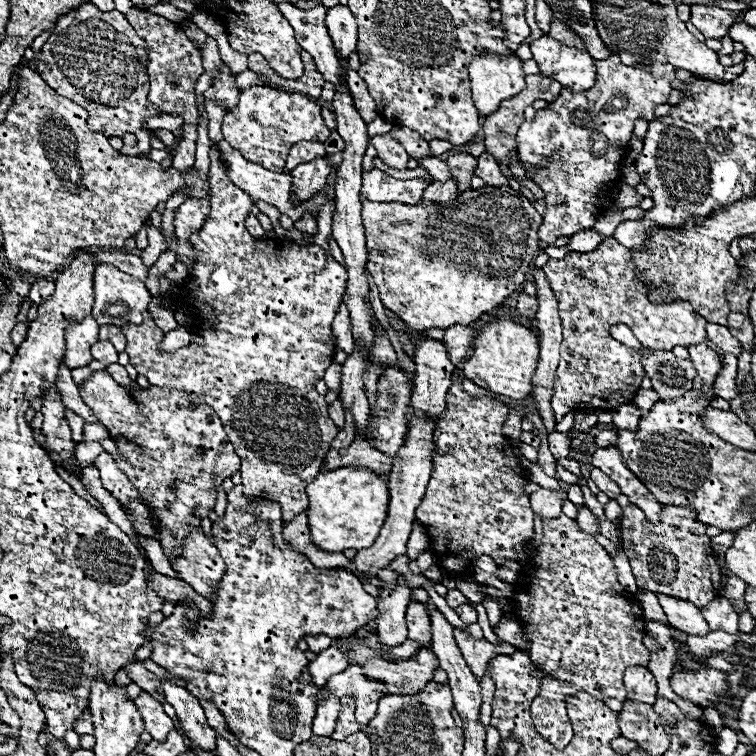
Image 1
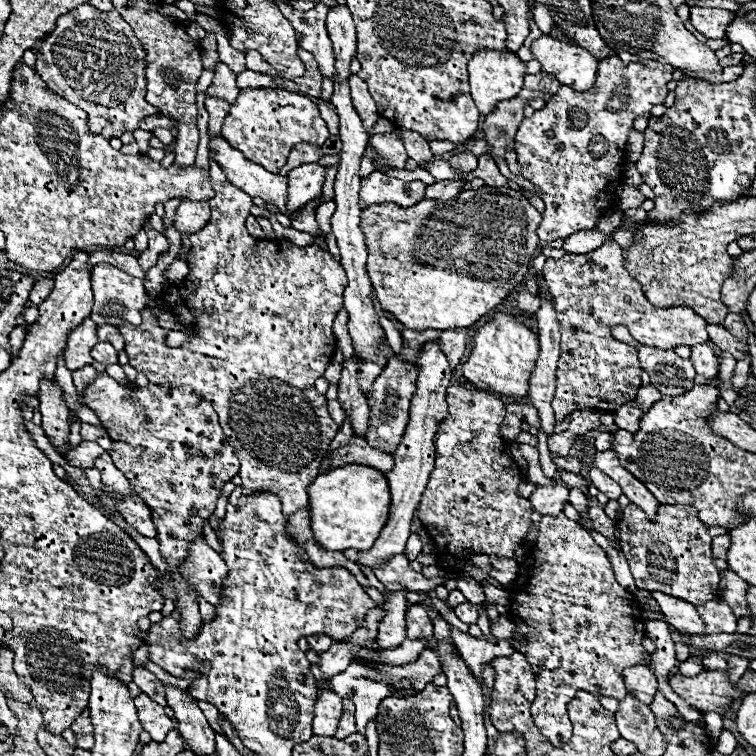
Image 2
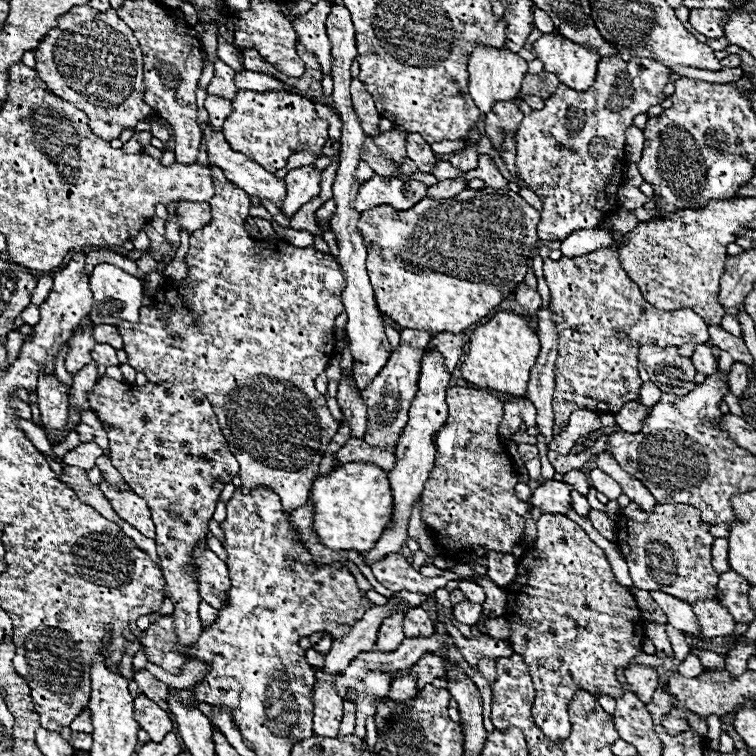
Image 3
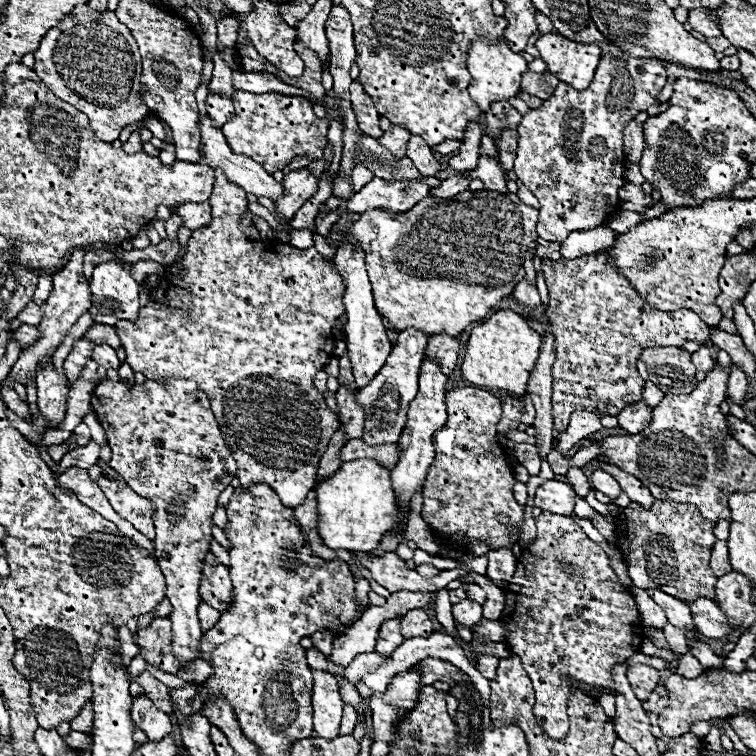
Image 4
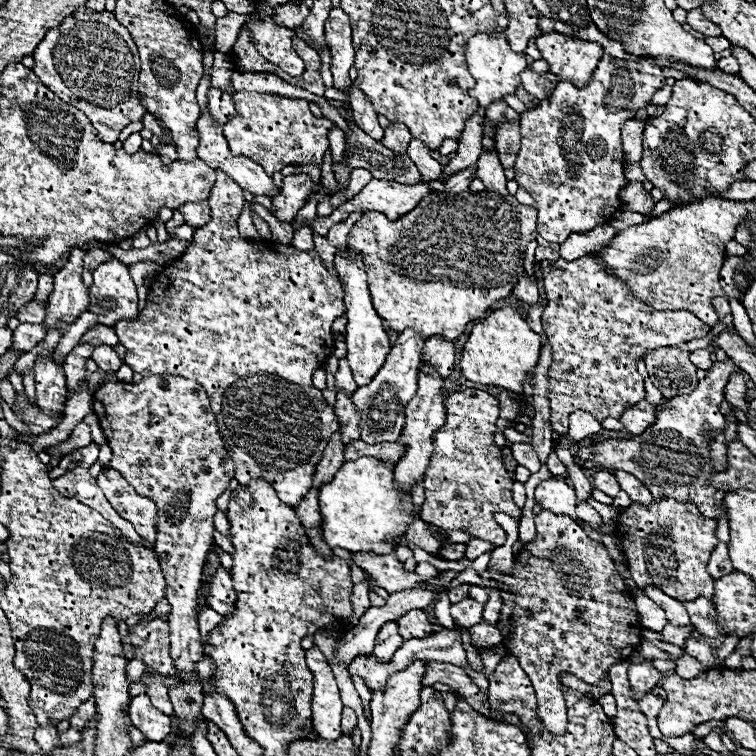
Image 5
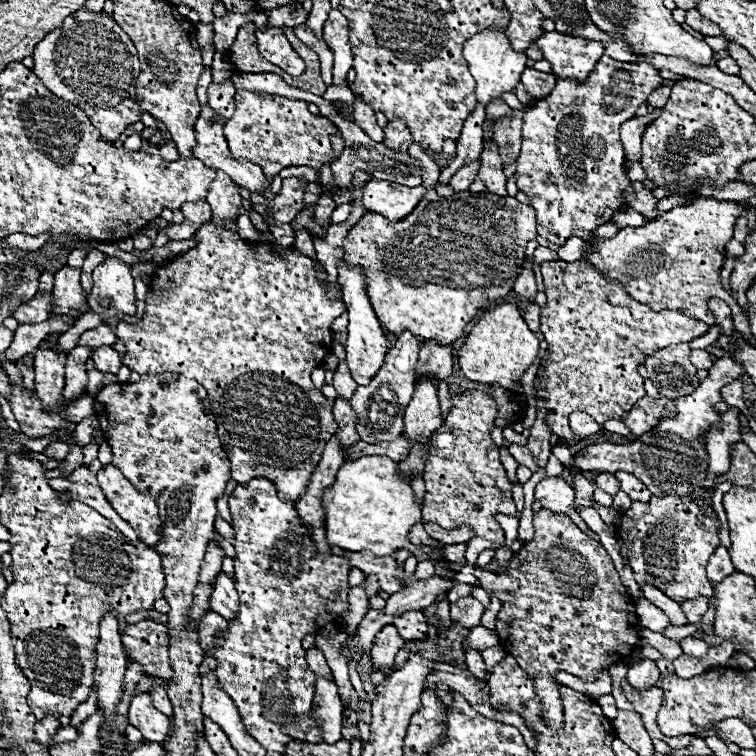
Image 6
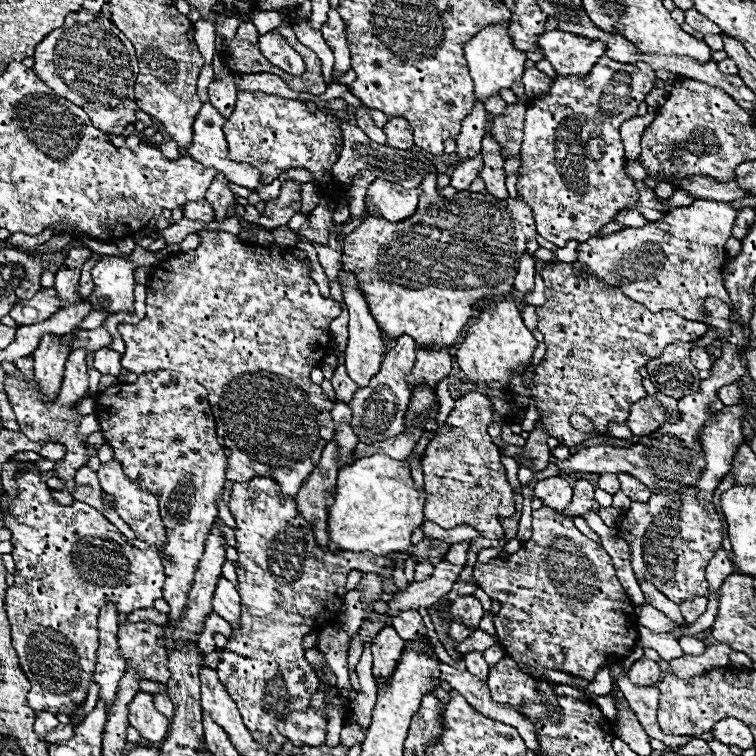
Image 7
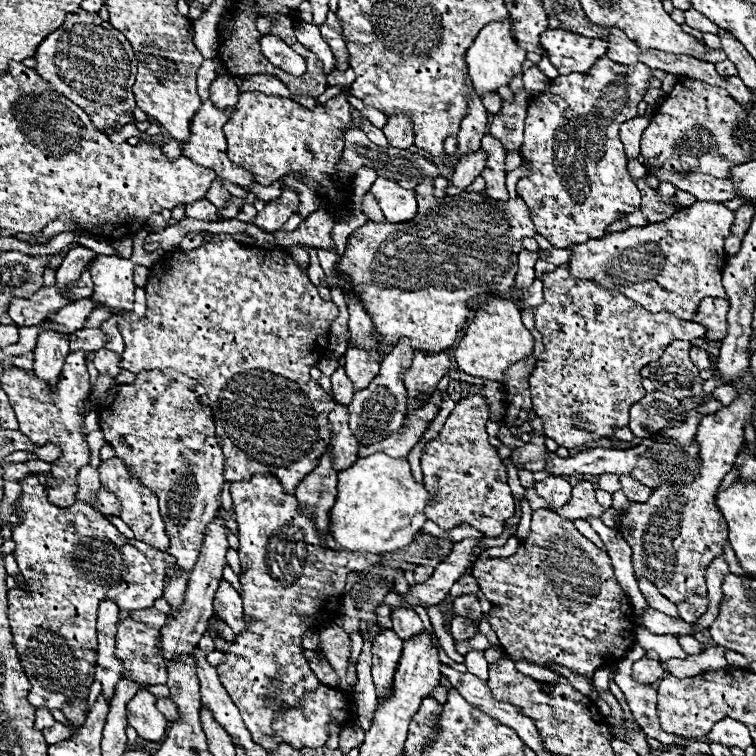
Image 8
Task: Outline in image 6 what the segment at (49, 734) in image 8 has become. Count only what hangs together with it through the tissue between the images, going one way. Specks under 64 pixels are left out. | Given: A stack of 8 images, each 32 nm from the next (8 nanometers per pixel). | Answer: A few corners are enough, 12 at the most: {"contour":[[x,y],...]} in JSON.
{"contour":[[74,726],[58,728],[54,742],[70,742],[76,738]]}

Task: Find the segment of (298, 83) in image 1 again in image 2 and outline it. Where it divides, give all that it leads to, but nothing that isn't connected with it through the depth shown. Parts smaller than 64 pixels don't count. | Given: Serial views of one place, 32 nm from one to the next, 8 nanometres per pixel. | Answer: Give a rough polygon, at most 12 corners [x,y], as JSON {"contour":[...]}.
{"contour":[[300,48],[304,76],[286,80],[286,90],[320,98],[324,76],[310,52]]}

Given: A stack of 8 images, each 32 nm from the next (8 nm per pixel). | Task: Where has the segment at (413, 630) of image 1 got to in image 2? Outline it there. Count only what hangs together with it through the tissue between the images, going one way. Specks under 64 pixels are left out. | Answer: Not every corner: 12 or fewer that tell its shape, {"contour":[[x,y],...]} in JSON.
{"contour":[[416,604],[406,612],[408,638],[430,638],[432,620]]}

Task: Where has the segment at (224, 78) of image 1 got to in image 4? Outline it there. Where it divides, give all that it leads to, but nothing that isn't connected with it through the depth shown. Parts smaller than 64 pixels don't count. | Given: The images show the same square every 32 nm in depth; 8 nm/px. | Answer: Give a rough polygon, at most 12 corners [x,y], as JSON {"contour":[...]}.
{"contour":[[214,54],[214,72],[208,90],[232,96],[232,68]]}

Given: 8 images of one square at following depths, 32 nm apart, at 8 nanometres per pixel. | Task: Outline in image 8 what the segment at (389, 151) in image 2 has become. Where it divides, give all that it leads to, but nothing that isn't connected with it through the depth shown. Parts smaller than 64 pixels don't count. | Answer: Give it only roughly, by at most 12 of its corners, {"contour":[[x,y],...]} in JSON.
{"contour":[[404,114],[388,116],[382,132],[390,146],[414,146],[414,124]]}

